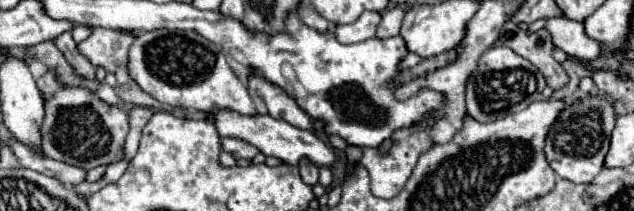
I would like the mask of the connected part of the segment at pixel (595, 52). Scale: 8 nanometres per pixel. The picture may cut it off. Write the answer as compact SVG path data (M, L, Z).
M557 16L557 18L549 18L545 28L551 32L553 44L561 48L567 56L577 58L581 62L591 62L599 56L601 50L599 42L591 40L585 34L581 22L573 22L563 16Z

